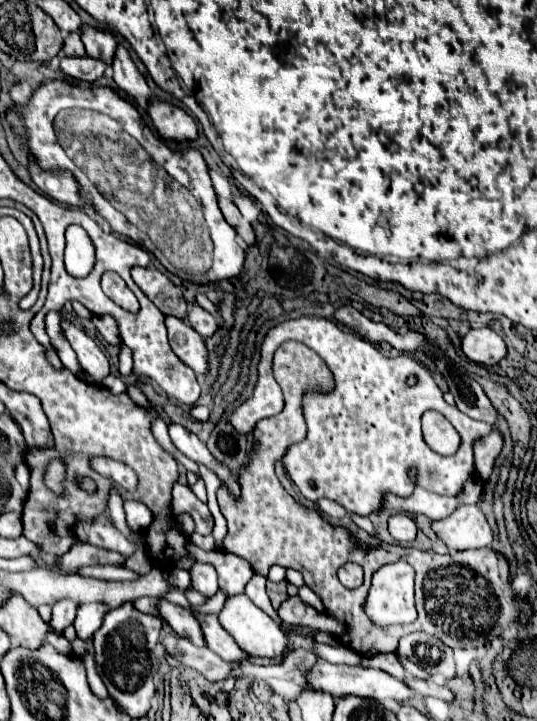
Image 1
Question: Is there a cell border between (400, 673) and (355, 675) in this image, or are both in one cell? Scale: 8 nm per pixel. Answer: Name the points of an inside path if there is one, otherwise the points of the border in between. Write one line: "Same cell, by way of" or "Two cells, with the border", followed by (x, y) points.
Two cells, with the border (361, 665), (365, 667), (385, 670), (386, 672), (392, 674), (392, 676), (398, 678), (398, 680), (404, 681)

